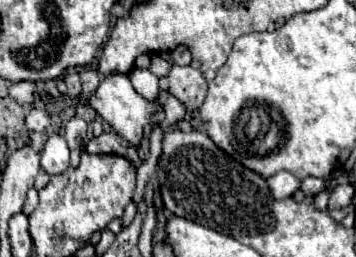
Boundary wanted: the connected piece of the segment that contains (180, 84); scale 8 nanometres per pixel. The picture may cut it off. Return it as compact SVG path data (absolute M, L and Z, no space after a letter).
M173 64L169 72L169 92L185 104L187 112L195 112L203 104L203 98L207 94L207 82L201 70Z

